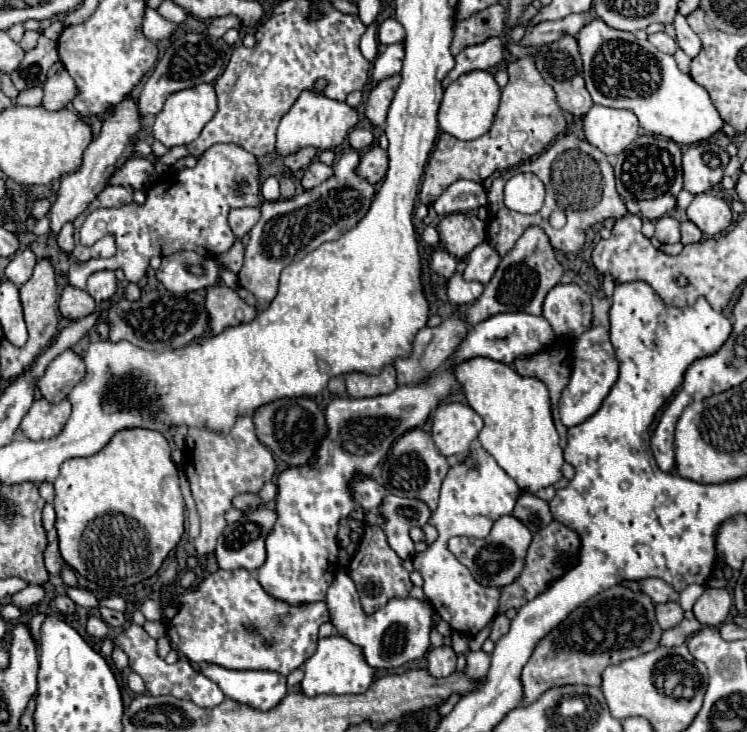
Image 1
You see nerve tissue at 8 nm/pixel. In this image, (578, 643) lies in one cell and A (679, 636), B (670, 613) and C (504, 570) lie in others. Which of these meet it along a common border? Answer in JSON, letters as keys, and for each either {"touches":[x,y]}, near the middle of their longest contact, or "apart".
{"A":{"touches":[660,637]},"B":{"touches":[656,618]},"C":"apart"}

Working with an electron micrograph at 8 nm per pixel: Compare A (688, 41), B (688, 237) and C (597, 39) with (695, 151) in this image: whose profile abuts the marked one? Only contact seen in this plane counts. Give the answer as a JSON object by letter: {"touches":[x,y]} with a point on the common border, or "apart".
{"A":"apart","B":"apart","C":{"touches":[694,143]}}

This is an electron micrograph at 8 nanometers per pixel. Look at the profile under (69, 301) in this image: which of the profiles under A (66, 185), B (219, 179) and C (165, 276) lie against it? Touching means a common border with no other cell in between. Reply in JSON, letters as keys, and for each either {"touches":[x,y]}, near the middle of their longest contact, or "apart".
{"A":"apart","B":{"touches":[77,287]},"C":"apart"}

